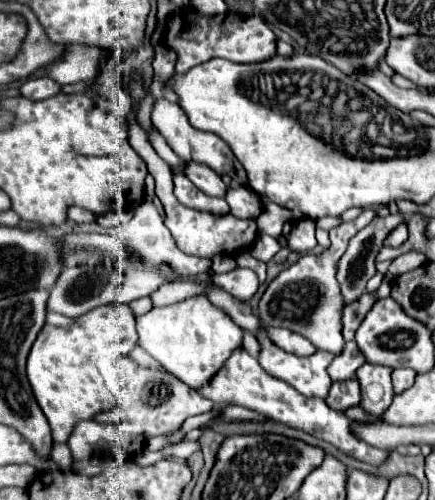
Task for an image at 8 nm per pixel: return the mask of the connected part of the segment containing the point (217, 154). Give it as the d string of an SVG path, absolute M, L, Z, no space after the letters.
M159 98L155 100L153 104L153 110L151 110L151 124L161 132L161 136L167 140L167 144L171 146L171 150L183 158L183 160L195 160L195 162L201 162L201 164L207 164L209 168L213 168L221 175L229 174L231 178L235 178L235 172L239 168L239 162L231 148L213 132L203 132L203 130L195 130L185 112L175 104L175 102L165 102L165 98Z

